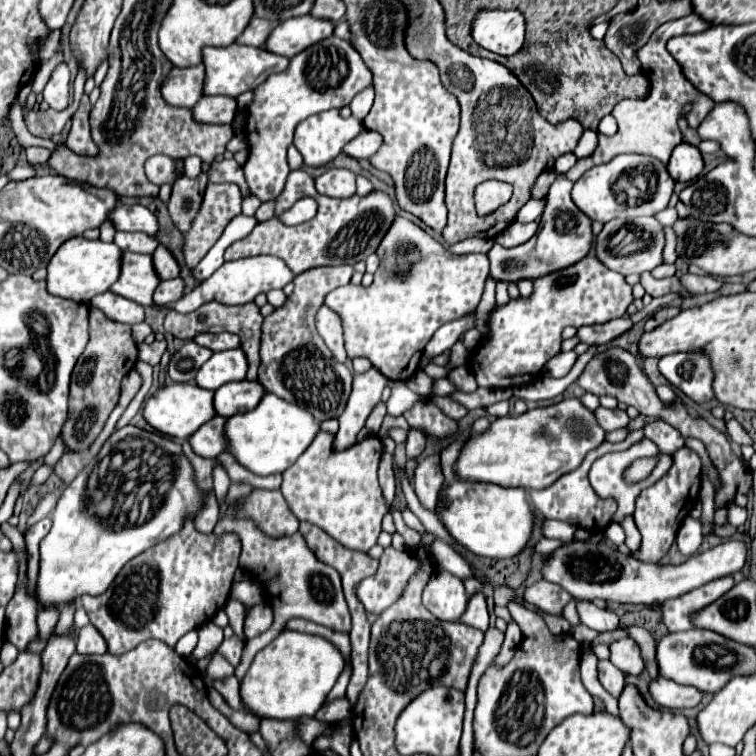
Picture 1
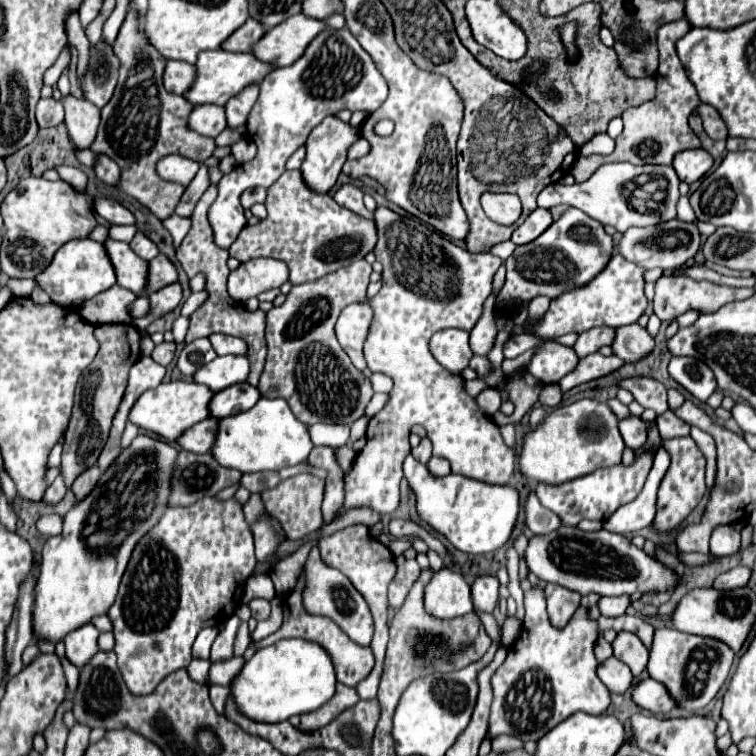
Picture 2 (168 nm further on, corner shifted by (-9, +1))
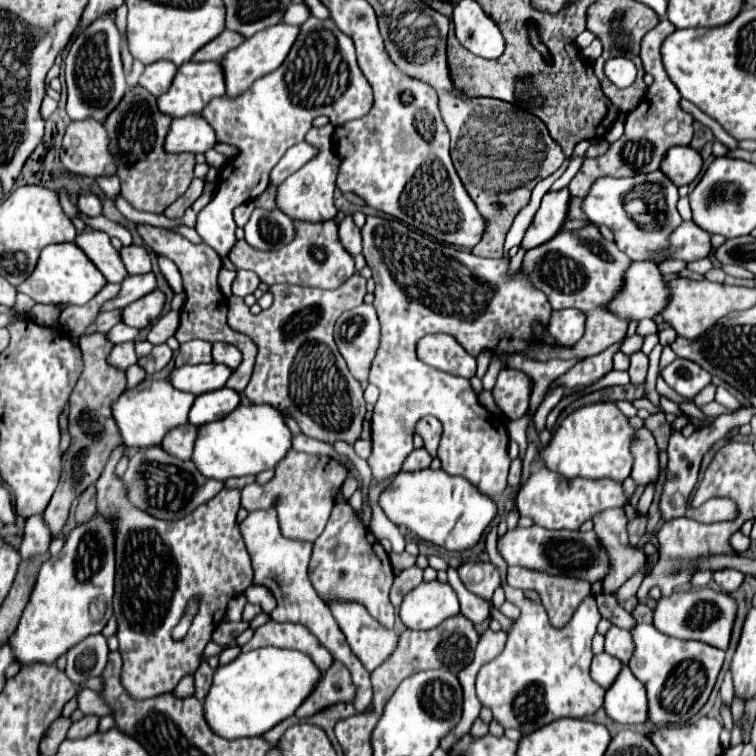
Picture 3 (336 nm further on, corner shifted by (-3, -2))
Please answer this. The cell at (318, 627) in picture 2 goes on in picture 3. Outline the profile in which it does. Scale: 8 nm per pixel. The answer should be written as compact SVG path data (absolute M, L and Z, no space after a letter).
M275 509L249 513L249 517L241 523L241 535L243 535L243 541L245 541L247 551L251 555L251 561L253 561L255 579L261 579L261 585L267 587L277 599L277 609L273 611L273 621L289 621L289 623L305 625L333 653L333 657L337 661L341 661L351 671L351 677L353 677L353 683L355 683L353 705L355 705L357 713L365 711L367 705L371 703L371 695L373 695L369 671L355 657L355 653L347 645L347 639L341 633L335 617L331 615L331 609L315 593L315 589L309 581L308 567L313 544L283 537L281 531L279 531L279 525L277 525Z

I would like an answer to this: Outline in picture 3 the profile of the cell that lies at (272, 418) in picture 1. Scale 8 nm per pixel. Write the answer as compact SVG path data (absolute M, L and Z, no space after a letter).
M239 405L221 421L205 423L199 427L191 461L201 475L217 481L229 477L257 475L273 469L291 449L291 431L283 421L283 413L271 405Z

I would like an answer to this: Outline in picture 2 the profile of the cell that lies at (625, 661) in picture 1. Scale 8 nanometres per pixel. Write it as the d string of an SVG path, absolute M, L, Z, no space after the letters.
M619 632L615 642L613 642L613 656L619 658L621 662L625 662L633 676L639 676L649 660L649 652L645 648L645 644L639 640L639 636L631 634L631 632Z

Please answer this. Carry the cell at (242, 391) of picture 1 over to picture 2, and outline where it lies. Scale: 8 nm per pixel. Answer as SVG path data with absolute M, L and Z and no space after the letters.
M243 382L239 386L229 386L227 390L221 390L211 400L211 416L213 418L227 418L245 410L251 410L259 402L261 394L255 386L249 382Z

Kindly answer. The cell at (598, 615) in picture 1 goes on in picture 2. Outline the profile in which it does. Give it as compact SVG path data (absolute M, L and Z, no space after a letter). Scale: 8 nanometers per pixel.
M619 596L619 598L599 598L597 608L601 612L601 616L605 618L617 618L623 616L625 610L629 606L629 598L627 596Z

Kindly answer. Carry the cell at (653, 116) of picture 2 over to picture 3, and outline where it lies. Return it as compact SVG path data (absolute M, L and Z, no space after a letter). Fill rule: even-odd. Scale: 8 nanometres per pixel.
M665 19L661 21L653 31L649 31L645 37L643 37L643 43L641 43L641 61L643 61L643 69L645 73L651 73L655 77L653 85L647 89L647 99L649 101L641 101L629 115L627 115L627 123L625 123L625 133L609 145L607 153L597 157L597 159L585 159L583 167L579 169L579 173L573 177L573 181L569 183L569 191L573 197L587 197L591 185L599 179L599 177L633 177L633 175L639 175L639 173L651 173L651 171L657 171L659 169L659 163L661 159L665 157L667 149L669 147L675 147L675 145L689 145L691 141L691 125L693 125L693 117L689 113L685 113L681 107L679 107L679 91L671 85L671 79L667 77L665 73L665 67L663 67L663 61L661 61L661 43L667 35L671 35L675 31L675 27ZM671 119L677 119L679 123L679 131L673 133L673 135L667 135L665 133L665 123L671 121Z

